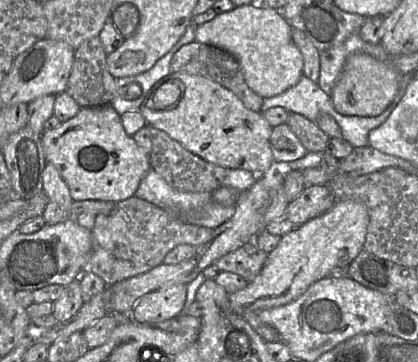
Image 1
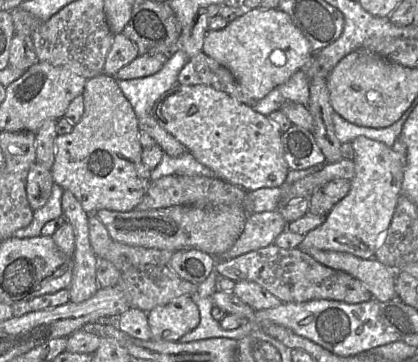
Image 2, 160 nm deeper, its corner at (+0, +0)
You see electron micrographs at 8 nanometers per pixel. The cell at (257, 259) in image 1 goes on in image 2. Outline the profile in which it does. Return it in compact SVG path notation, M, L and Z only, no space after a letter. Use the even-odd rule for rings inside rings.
M272 244L237 258L217 262L215 271L235 282L255 282L283 303L324 299L357 304L374 299L371 292L358 279L346 272L320 264L299 248L283 249Z

